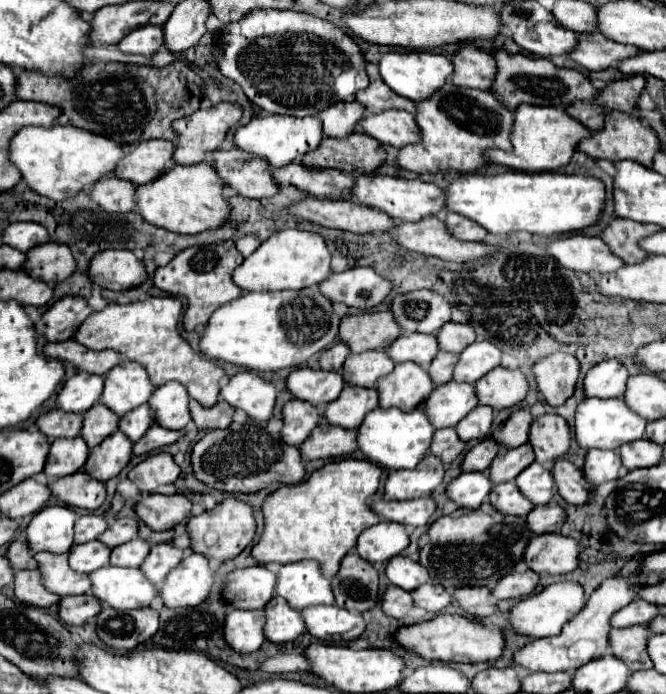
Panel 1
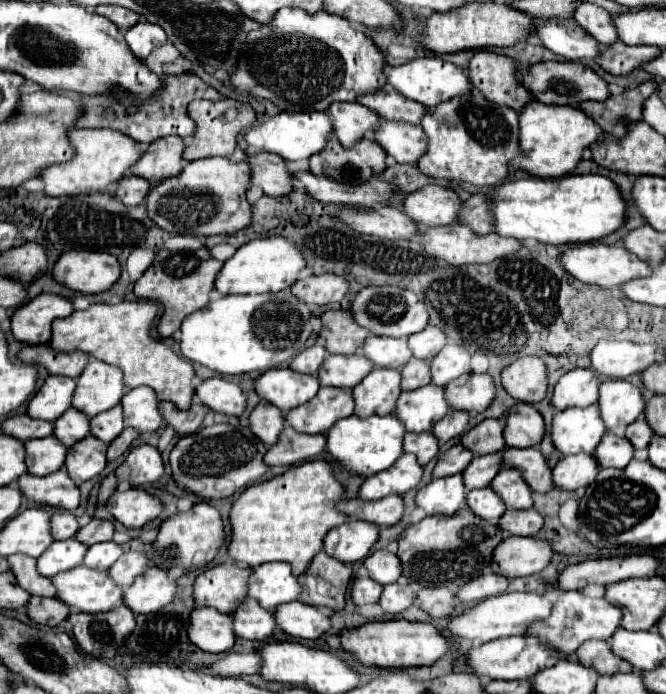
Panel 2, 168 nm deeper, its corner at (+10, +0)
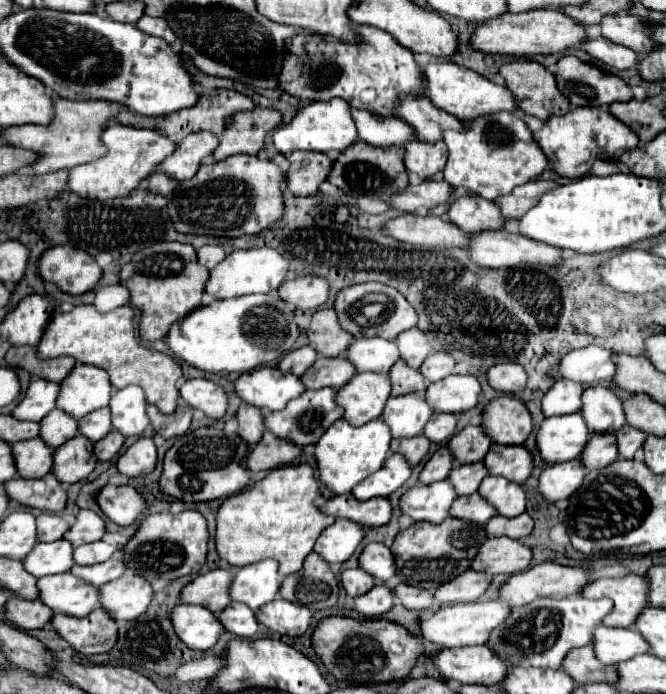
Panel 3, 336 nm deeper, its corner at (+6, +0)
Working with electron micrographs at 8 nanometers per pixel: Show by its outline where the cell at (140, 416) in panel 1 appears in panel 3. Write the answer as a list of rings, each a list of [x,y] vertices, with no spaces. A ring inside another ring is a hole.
[[[107,407],[99,409],[99,411],[91,411],[83,419],[79,419],[79,433],[85,435],[93,443],[103,439],[103,435],[107,435],[109,431],[111,431],[111,423],[109,423],[109,409]]]

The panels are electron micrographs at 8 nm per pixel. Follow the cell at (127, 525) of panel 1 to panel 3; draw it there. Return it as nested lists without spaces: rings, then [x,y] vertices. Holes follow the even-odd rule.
[[[87,509],[77,511],[77,519],[71,525],[71,529],[63,535],[73,547],[79,547],[83,543],[93,543],[99,541],[105,535],[105,523],[103,519]]]

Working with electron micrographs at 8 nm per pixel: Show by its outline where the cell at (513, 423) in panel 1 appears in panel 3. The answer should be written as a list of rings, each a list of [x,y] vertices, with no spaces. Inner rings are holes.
[[[467,425],[463,431],[459,431],[457,435],[451,437],[447,447],[461,465],[463,463],[477,463],[489,451],[491,439],[487,439],[487,435],[483,435],[481,427]]]

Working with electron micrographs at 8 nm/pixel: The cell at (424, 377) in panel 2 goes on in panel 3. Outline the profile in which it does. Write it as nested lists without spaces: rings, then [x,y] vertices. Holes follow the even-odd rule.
[[[399,359],[391,371],[389,371],[393,389],[391,389],[391,397],[399,397],[399,395],[409,395],[409,393],[417,393],[421,395],[427,387],[423,375],[417,369],[411,369],[403,359]]]

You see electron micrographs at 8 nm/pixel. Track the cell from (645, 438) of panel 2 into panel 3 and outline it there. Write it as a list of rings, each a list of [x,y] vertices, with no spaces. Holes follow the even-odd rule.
[[[623,425],[617,433],[617,449],[619,449],[619,455],[623,459],[633,459],[635,451],[643,447],[643,441],[645,441],[645,435],[641,431],[637,431],[635,427],[629,427],[629,425]]]

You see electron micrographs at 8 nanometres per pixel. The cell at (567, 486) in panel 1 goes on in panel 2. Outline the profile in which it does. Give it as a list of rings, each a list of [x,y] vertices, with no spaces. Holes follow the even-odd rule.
[[[505,449],[505,465],[521,471],[529,487],[537,493],[549,493],[555,489],[551,479],[551,467],[539,449]]]

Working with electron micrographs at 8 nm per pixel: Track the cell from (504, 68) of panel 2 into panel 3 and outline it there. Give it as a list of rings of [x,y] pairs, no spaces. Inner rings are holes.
[[[537,61],[507,63],[499,73],[503,75],[507,89],[517,97],[519,109],[523,113],[547,121],[551,115],[565,115],[573,109],[569,99],[565,99],[557,89],[553,73],[549,73]]]

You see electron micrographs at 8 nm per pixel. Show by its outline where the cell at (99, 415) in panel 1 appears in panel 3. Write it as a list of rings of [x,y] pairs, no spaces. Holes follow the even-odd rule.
[[[61,409],[49,411],[49,415],[45,415],[45,419],[41,419],[39,425],[39,437],[47,443],[47,447],[53,449],[77,435],[77,421]]]

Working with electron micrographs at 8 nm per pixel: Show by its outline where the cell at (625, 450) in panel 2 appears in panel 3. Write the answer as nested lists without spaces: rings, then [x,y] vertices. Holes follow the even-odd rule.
[[[611,433],[591,435],[591,439],[587,441],[587,445],[581,453],[581,463],[585,463],[585,467],[589,471],[607,467],[609,463],[619,459],[615,445],[617,445],[617,441],[615,441],[615,435],[611,435]]]

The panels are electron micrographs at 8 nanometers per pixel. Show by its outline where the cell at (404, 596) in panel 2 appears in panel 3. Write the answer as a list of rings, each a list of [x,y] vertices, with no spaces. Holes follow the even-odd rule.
[[[375,585],[365,595],[353,599],[353,609],[363,617],[379,617],[393,607],[393,591],[385,585]]]

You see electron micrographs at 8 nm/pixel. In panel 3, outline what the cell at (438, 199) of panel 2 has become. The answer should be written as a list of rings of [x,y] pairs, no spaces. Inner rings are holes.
[[[467,195],[453,201],[449,209],[449,219],[471,235],[503,229],[507,223],[501,207],[495,201],[487,201],[477,195]]]

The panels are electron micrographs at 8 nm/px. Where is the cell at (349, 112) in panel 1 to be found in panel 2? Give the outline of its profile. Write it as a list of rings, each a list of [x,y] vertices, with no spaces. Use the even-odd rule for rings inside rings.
[[[333,103],[327,111],[333,121],[333,135],[343,147],[351,147],[357,139],[373,131],[379,117],[359,103]]]

